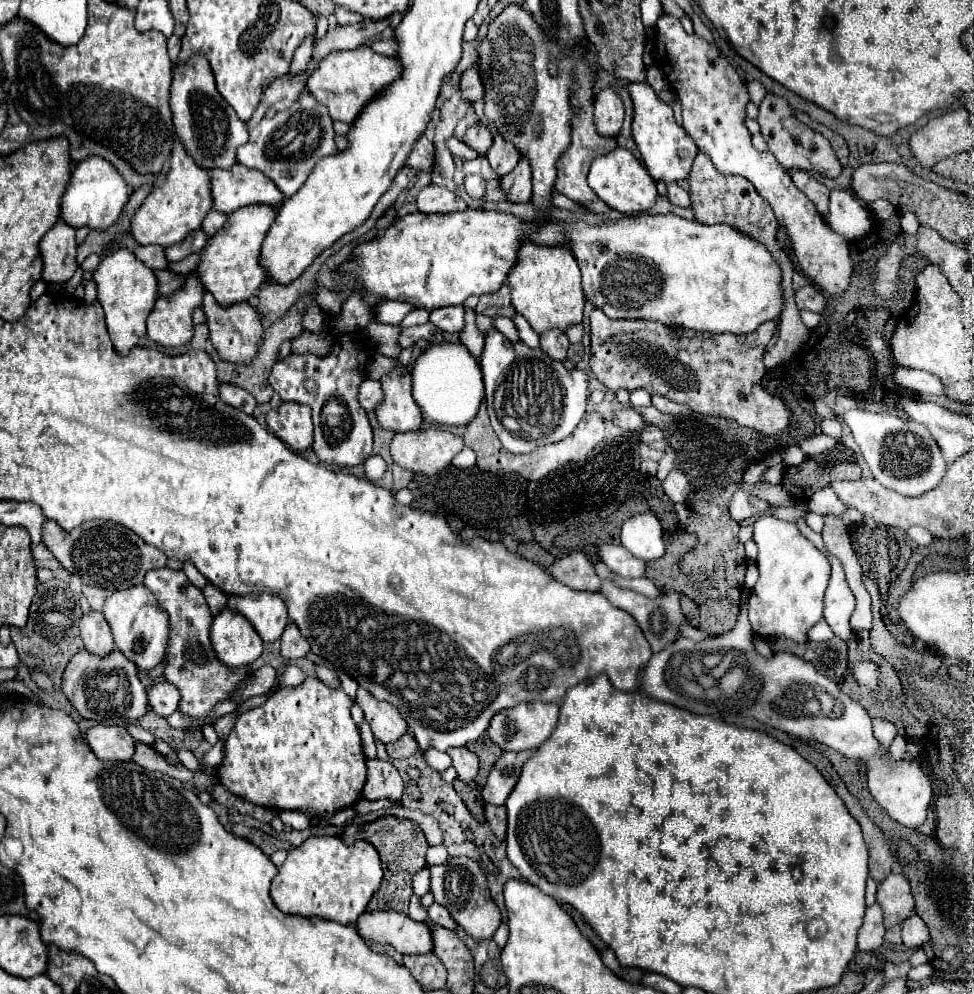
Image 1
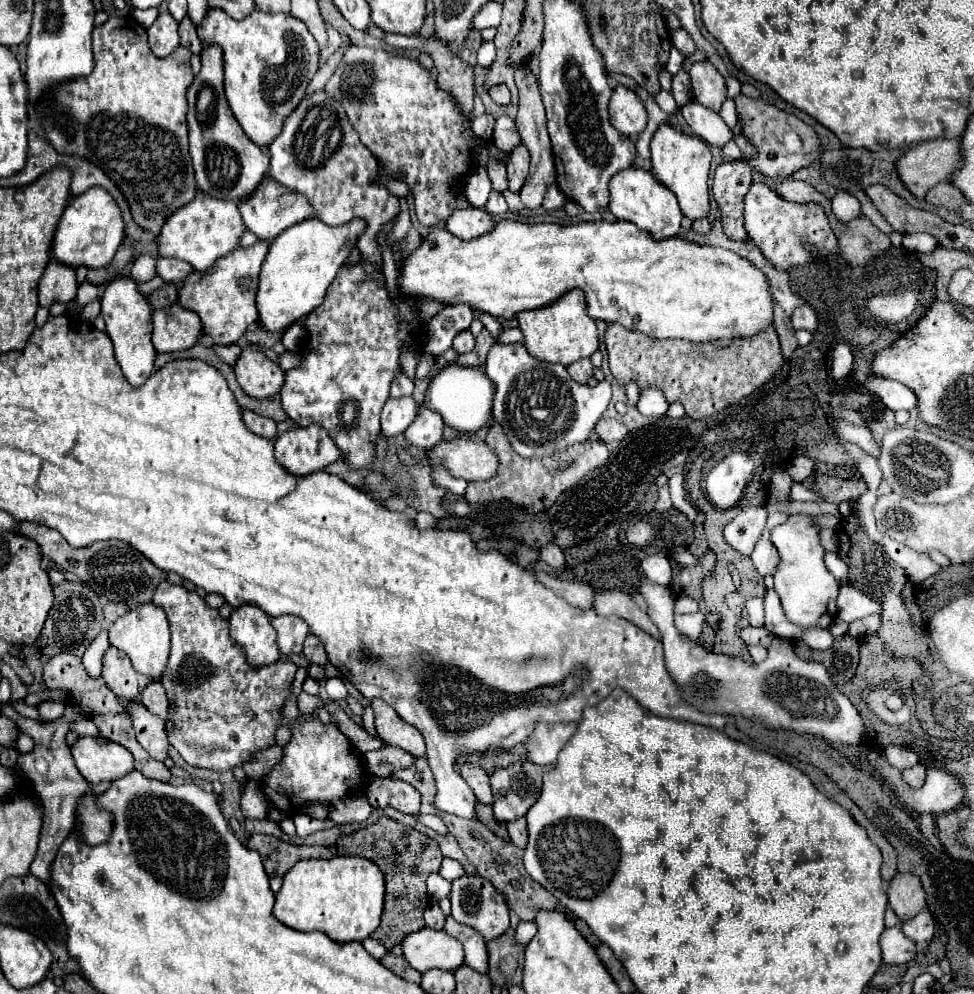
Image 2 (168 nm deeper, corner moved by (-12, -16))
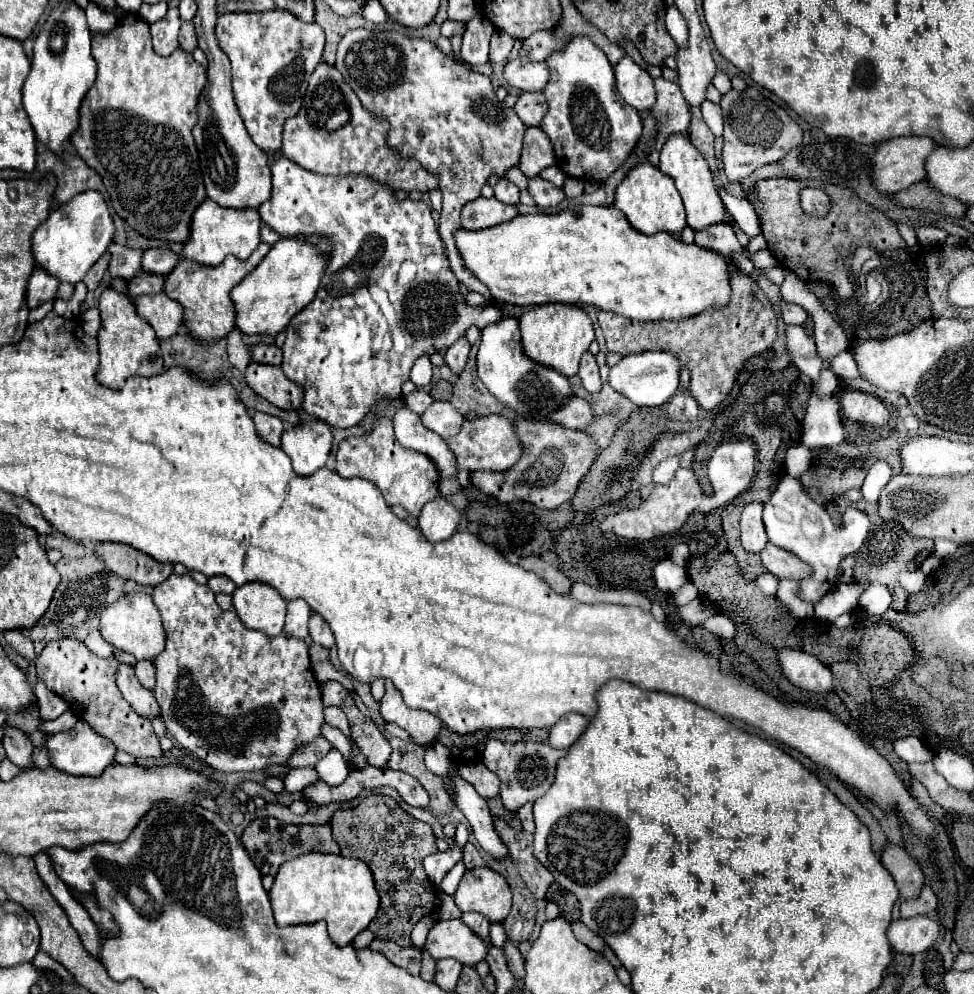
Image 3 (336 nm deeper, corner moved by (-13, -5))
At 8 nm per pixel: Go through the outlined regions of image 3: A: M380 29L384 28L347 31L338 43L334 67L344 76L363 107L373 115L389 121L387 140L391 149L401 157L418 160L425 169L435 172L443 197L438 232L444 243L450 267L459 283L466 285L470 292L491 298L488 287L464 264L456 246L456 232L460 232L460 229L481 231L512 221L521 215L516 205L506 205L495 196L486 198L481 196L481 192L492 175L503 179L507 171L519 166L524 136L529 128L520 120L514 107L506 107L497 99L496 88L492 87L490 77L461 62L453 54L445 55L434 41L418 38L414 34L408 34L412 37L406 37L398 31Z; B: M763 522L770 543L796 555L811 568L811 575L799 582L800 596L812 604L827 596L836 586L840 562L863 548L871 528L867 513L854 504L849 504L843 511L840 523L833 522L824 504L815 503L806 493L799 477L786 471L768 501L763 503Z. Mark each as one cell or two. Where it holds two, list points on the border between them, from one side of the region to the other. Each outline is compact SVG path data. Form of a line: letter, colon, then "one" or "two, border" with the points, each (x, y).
A: two, border (481, 196), (470, 200), (462, 208), (460, 222), (463, 228)
B: one

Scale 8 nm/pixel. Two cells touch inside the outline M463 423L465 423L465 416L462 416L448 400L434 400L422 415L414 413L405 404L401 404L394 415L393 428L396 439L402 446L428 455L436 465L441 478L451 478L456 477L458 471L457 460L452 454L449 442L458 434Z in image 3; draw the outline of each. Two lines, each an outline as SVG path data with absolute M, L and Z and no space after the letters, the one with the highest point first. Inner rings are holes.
M448 400L435 401L421 415L424 427L433 433L437 433L441 439L450 442L452 437L458 434L462 424L465 423L465 416L462 416Z
M401 404L394 415L393 428L396 439L402 446L432 458L441 478L458 475L457 460L452 454L450 443L424 427L421 415Z

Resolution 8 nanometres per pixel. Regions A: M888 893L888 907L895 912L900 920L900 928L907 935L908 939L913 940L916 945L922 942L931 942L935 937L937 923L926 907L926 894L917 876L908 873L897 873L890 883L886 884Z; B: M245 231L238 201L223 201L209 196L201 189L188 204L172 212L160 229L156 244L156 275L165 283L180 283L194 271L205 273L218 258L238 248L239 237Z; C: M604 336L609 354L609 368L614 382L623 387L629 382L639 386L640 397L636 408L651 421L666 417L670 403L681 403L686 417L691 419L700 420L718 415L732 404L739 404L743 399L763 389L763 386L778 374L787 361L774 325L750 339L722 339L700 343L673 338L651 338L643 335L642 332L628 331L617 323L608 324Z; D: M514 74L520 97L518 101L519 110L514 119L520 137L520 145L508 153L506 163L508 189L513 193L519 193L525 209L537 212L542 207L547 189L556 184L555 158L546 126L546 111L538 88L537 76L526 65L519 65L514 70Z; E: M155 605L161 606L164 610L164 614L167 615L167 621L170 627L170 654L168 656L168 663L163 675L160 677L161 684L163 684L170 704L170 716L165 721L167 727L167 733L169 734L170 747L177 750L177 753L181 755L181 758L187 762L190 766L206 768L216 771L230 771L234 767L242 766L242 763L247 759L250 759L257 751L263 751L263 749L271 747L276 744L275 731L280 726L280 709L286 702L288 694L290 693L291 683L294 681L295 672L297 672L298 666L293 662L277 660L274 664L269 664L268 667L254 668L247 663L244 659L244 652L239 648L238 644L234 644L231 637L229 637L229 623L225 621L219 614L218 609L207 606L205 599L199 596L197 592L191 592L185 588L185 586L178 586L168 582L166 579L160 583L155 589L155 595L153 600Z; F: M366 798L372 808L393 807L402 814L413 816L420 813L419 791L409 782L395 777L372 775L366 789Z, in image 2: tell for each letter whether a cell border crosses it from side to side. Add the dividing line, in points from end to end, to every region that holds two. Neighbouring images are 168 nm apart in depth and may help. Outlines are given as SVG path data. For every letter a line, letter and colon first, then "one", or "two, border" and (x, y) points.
A: two, border (926, 907), (911, 919), (900, 923)
B: two, border (157, 258), (182, 259), (194, 270)
C: two, border (640, 391), (647, 387), (657, 388), (669, 403)
D: two, border (520, 145), (528, 152), (529, 169), (518, 192)
E: one
F: one

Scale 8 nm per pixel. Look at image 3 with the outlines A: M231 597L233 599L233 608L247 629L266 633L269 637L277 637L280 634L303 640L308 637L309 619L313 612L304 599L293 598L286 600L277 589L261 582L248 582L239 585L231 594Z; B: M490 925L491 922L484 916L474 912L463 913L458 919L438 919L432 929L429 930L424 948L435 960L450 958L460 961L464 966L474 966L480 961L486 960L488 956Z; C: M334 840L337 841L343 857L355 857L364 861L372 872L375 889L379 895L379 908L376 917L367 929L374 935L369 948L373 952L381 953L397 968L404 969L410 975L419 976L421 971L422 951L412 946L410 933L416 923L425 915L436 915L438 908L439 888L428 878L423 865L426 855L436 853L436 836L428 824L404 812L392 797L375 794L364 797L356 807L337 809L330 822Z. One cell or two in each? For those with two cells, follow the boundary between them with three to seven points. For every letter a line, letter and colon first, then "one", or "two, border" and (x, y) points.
A: two, border (287, 600), (282, 628), (283, 633)
B: two, border (461, 918), (462, 921), (489, 943)
C: two, border (374, 938), (389, 939), (403, 946), (411, 946)

